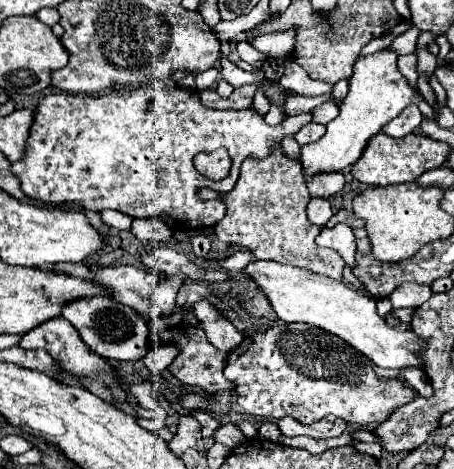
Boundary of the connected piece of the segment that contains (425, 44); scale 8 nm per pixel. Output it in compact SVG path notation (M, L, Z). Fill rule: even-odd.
M422 31L418 41L416 41L416 51L414 51L414 55L416 55L416 71L418 71L418 75L424 75L426 81L430 81L430 77L434 75L434 71L438 67L436 57L428 51L430 43L434 43L436 37L438 35L434 35L430 31Z

